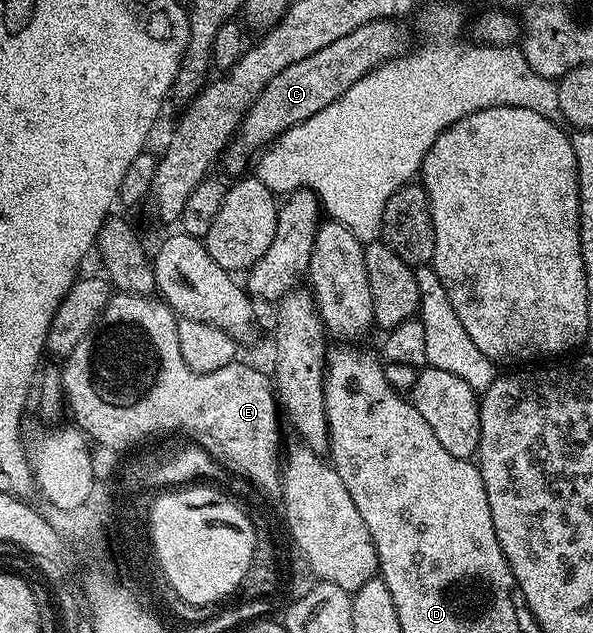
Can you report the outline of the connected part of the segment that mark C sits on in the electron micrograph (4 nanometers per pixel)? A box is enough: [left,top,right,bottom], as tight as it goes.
[223,20,410,178]

